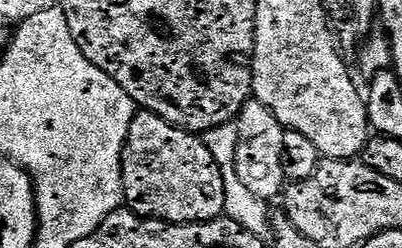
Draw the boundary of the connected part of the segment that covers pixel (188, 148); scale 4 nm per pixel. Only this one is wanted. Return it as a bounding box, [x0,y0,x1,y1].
[121,112,227,223]

